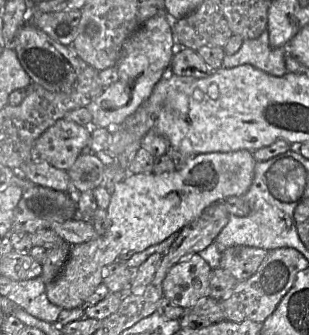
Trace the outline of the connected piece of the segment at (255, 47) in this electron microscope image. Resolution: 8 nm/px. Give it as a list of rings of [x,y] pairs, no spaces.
[[[268,30],[255,39],[244,39],[240,49],[234,54],[226,54],[222,67],[232,68],[250,64],[269,75],[283,76],[287,73],[285,47],[272,47]]]

